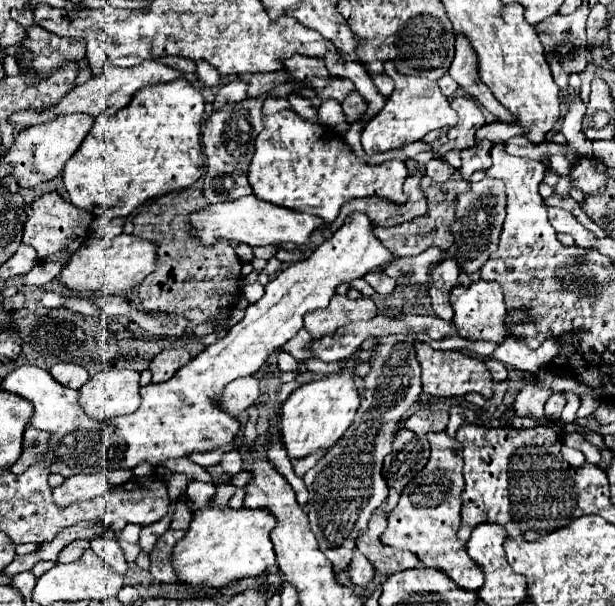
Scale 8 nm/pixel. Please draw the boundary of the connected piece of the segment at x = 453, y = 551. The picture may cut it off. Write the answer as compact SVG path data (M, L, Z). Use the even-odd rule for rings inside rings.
M446 430L428 432L426 438L430 442L428 464L404 488L398 506L388 514L388 528L382 534L382 542L418 554L422 566L440 568L464 590L480 590L484 584L482 568L466 554L466 546L456 536L464 492L462 444L456 438L450 438Z

